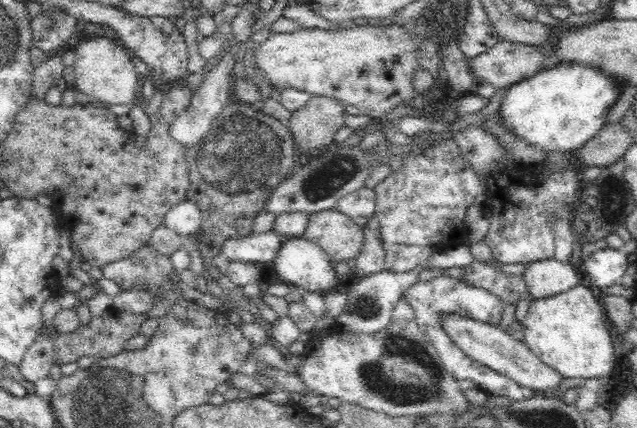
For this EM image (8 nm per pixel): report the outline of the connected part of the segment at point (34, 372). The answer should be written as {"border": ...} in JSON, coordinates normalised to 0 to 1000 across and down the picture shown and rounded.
{"border":[[[68,766],[53,799],[42,808],[35,846],[30,850],[31,869],[41,890],[55,895],[58,888],[75,883],[83,827],[86,818],[78,773]]]}

